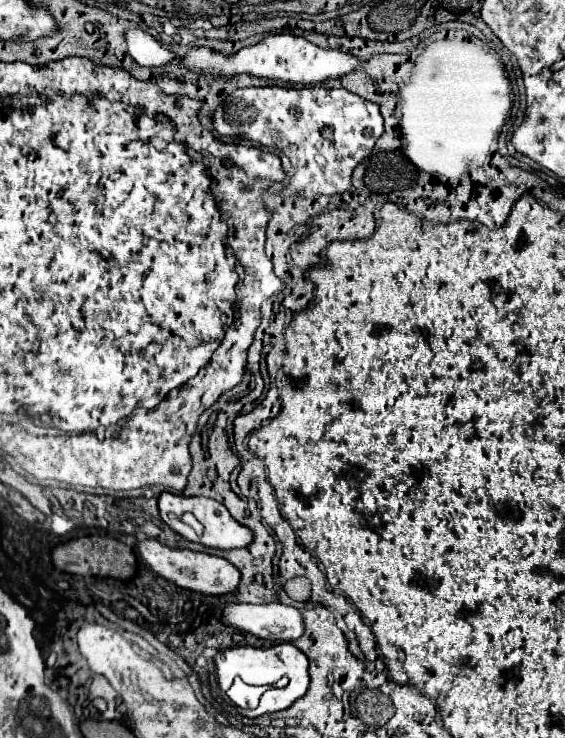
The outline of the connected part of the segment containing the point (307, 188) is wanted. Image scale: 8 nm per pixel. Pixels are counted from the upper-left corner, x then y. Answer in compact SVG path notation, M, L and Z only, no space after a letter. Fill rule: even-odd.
M251 87L233 91L211 115L213 127L221 137L239 135L243 139L259 141L263 147L271 147L283 153L293 165L293 177L279 191L281 197L317 199L319 195L343 195L351 189L351 175L359 163L363 163L375 141L383 135L383 117L379 105L347 91L347 89L325 89L325 87Z

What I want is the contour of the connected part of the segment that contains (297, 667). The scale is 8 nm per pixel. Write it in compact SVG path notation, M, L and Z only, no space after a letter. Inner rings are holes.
M291 643L277 645L277 657L279 661L287 663L287 675L289 675L289 687L285 689L283 701L275 701L277 705L271 707L267 713L275 713L279 709L291 707L299 697L303 697L309 689L309 659L303 651L293 647Z

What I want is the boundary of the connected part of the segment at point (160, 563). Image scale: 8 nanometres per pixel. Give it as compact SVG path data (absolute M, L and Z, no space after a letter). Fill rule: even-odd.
M153 539L139 541L137 549L139 549L143 563L151 571L155 571L157 575L165 577L171 583L177 583L183 589L191 589L191 591L197 591L203 595L227 595L227 593L235 593L239 589L241 573L233 563L229 563L223 557L197 553L197 551L189 551L189 549L169 549Z

